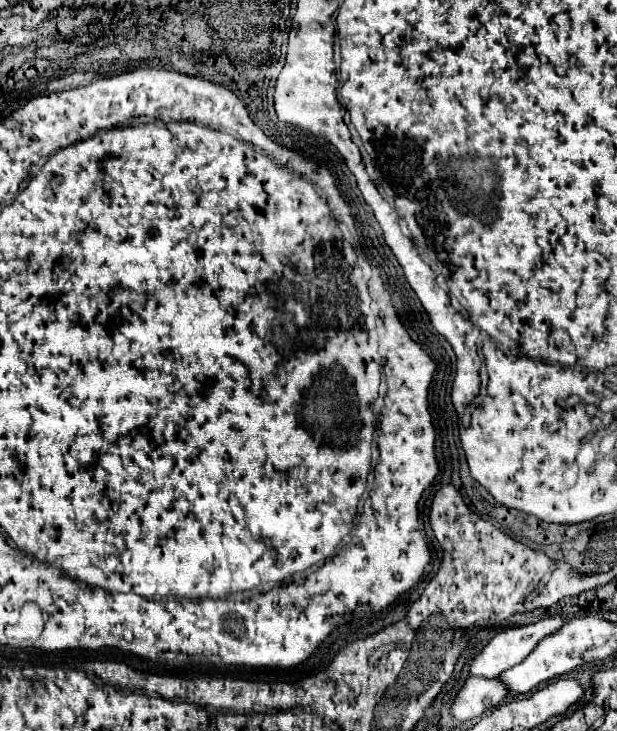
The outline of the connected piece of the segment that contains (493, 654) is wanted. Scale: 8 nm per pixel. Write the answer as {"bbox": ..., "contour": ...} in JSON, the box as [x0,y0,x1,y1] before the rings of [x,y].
{"bbox":[472,617,566,679],"contour":[[[548,617],[538,623],[512,627],[498,633],[472,661],[472,675],[482,675],[490,679],[500,677],[500,673],[504,673],[506,669],[512,669],[514,665],[522,663],[522,659],[526,659],[532,653],[538,641],[542,641],[550,633],[556,633],[558,629],[562,629],[562,625],[566,625],[566,619]]]}

